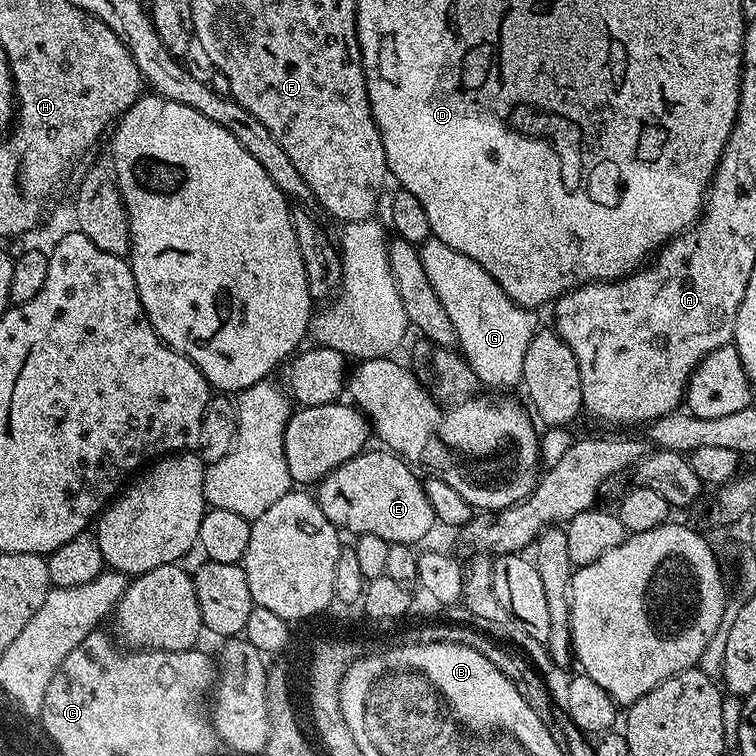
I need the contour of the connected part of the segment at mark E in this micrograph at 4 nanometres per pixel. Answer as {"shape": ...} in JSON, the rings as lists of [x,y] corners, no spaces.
{"shape":[[[365,450],[328,473],[315,489],[316,503],[320,505],[322,514],[326,514],[326,518],[337,530],[343,530],[345,533],[346,531],[352,532],[353,537],[378,534],[378,538],[382,538],[389,545],[419,545],[419,540],[432,527],[437,527],[438,521],[434,514],[434,506],[430,506],[430,498],[426,498],[426,490],[421,477],[418,478],[412,473],[413,465],[394,452],[379,451]]]}

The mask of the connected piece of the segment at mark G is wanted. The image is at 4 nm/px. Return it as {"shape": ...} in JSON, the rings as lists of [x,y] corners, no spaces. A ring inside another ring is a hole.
{"shape":[[[429,238],[418,249],[426,277],[450,316],[450,322],[454,322],[459,351],[481,385],[512,388],[516,384],[517,387],[524,378],[526,350],[538,331],[537,313],[515,304],[482,265],[466,254],[458,254],[458,250],[446,246],[446,242]]]}

